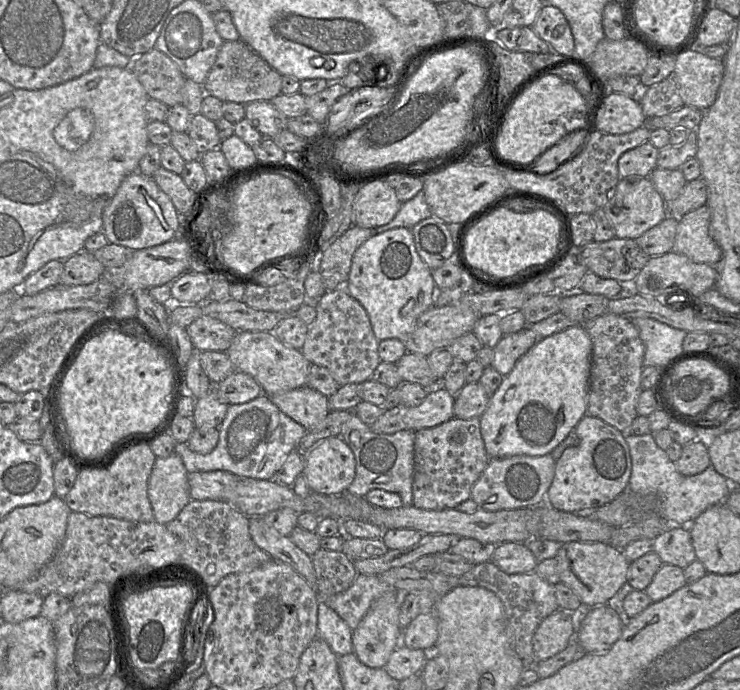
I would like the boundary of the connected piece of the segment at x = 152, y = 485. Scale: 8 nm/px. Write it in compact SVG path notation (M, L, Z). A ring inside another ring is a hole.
M176 453L167 458L157 458L148 480L148 498L154 520L168 524L191 500L188 472Z

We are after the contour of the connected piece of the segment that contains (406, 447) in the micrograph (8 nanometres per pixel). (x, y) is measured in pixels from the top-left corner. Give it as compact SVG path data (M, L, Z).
M355 414L343 426L342 439L354 453L356 475L348 492L366 497L373 489L382 489L400 495L403 504L413 505L414 440L415 431L402 430L393 434L377 434Z

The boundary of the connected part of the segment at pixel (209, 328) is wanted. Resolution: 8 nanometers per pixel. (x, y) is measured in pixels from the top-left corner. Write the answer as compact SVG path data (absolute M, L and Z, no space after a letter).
M202 315L186 328L192 344L199 351L226 352L237 331L227 324Z

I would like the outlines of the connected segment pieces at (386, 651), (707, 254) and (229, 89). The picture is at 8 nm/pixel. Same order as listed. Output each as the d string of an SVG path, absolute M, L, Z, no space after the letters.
M389 591L376 599L352 632L354 654L361 663L370 668L385 668L390 655L401 644L403 634L399 626L401 595L402 593L398 591Z
M705 204L679 218L673 250L696 263L718 265L723 252L709 234L710 209Z
M228 40L219 48L216 60L202 86L206 94L222 102L246 105L253 101L270 101L282 93L282 75L242 40Z

